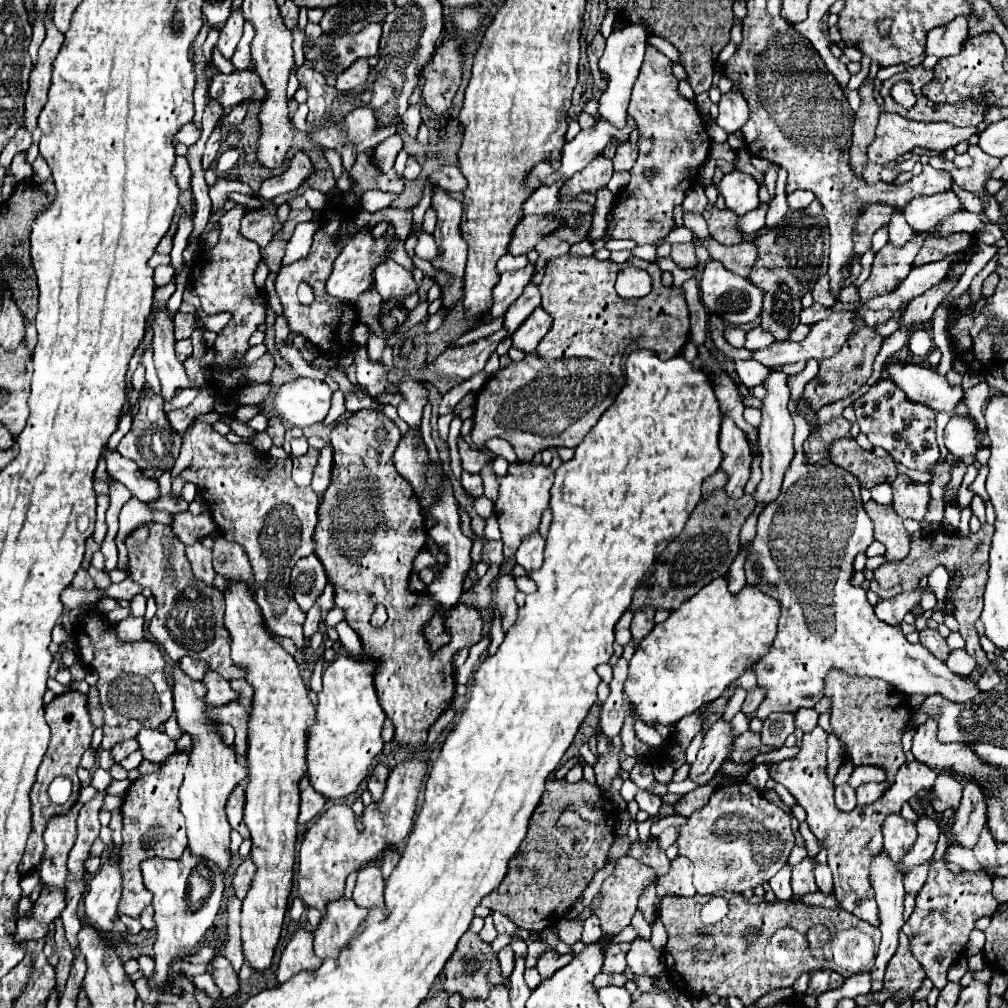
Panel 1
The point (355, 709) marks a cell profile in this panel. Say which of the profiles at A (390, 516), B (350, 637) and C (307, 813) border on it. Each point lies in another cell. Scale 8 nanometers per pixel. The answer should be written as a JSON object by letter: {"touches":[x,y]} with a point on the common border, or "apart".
{"A":{"touches":[373,685]},"B":{"touches":[351,654]},"C":{"touches":[315,789]}}

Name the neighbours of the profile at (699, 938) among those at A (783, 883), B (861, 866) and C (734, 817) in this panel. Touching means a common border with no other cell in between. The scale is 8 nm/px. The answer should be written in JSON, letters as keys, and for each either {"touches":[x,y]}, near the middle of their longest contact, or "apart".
{"A":{"touches":[784,899]},"B":{"touches":[858,917]},"C":{"touches":[728,891]}}

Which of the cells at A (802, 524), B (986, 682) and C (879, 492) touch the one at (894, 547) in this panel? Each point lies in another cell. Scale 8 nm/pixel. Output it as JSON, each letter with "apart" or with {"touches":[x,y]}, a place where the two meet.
{"A":{"touches":[870,519]},"B":"apart","C":{"touches":[880,503]}}

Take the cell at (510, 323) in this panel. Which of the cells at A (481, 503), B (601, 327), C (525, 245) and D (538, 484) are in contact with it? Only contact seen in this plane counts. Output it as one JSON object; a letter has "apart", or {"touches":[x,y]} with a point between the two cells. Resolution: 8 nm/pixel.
{"A":"apart","B":{"touches":[539,294]},"C":"apart","D":"apart"}

